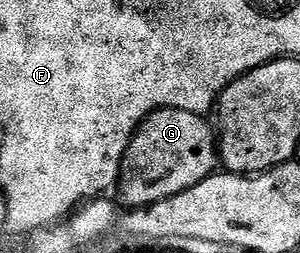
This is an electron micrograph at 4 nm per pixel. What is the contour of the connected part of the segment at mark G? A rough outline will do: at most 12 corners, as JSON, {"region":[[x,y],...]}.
{"region":[[157,109],[128,143],[116,194],[155,205],[219,168],[203,114]]}

